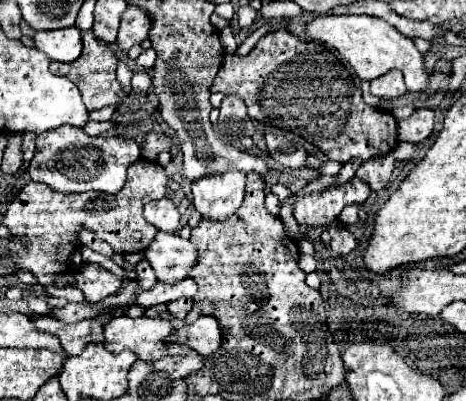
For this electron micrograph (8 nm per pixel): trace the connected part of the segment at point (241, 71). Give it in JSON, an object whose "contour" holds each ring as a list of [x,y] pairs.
{"contour":[[[286,29],[264,35],[246,57],[226,55],[222,69],[218,71],[212,85],[212,93],[216,91],[224,95],[238,95],[246,103],[250,119],[300,135],[308,143],[316,145],[328,159],[338,161],[340,165],[348,163],[352,157],[372,159],[378,155],[388,155],[398,143],[396,119],[388,111],[378,111],[376,107],[364,103],[360,87],[354,83],[352,75],[340,63],[340,59],[332,55],[332,51],[326,51],[322,43],[302,41]]]}

